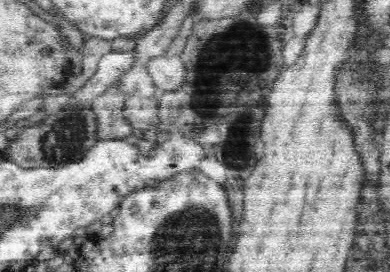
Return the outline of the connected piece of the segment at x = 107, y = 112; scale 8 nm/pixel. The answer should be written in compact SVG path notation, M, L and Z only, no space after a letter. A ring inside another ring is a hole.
M114 85L90 103L96 114L94 136L97 141L122 140L132 134L133 127L122 118L122 107L126 98L127 96L116 92Z

